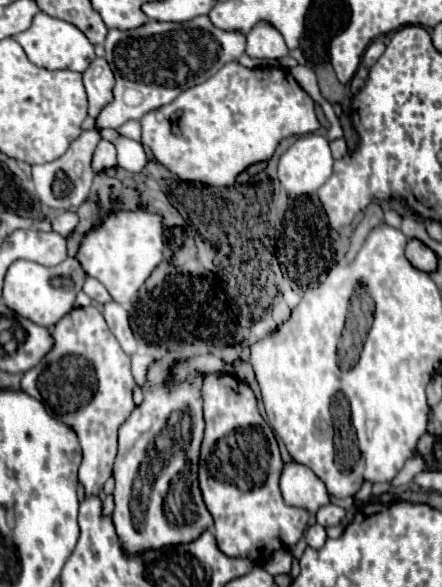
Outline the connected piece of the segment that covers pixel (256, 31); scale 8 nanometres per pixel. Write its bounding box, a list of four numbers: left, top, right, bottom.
[246,23,288,59]

